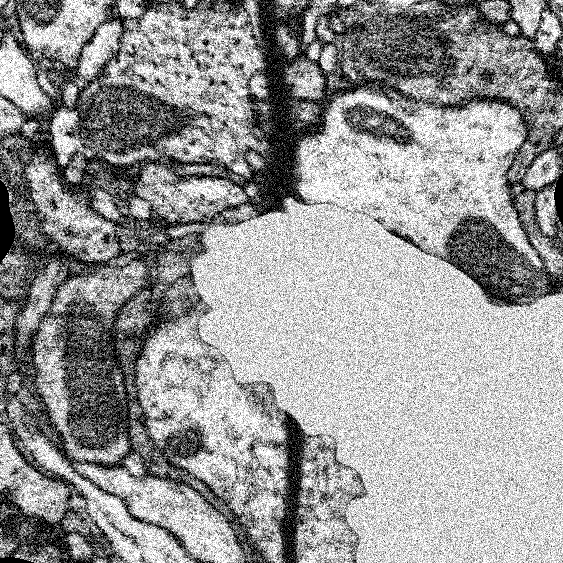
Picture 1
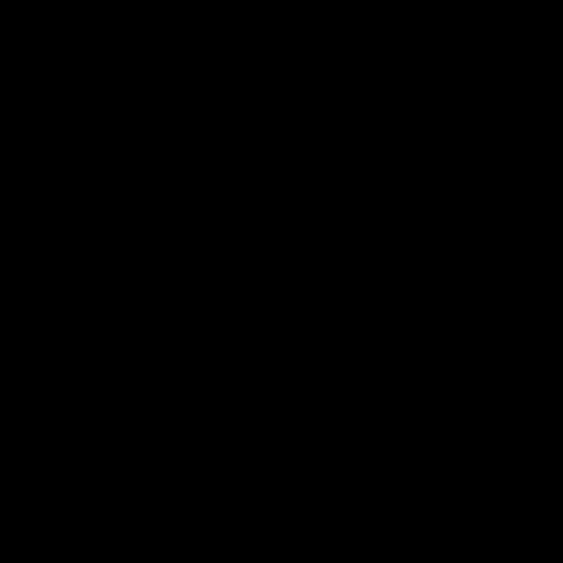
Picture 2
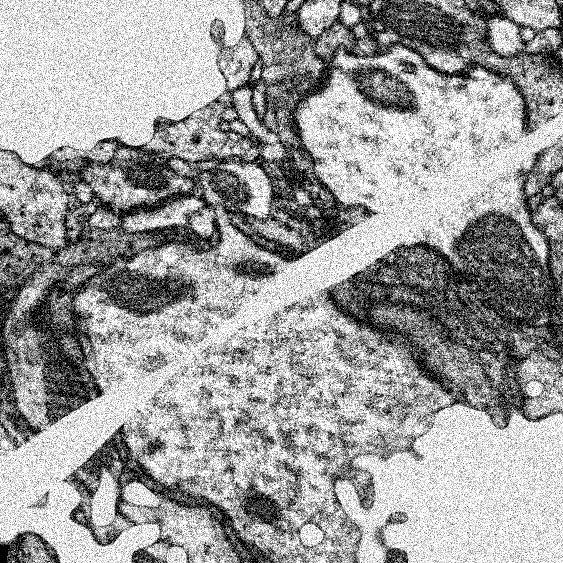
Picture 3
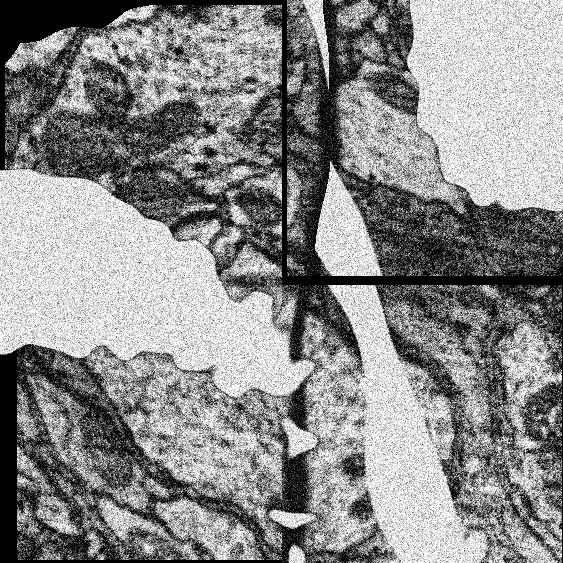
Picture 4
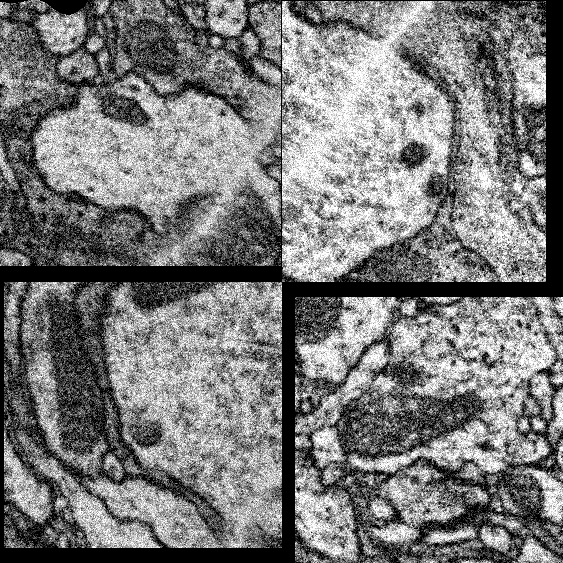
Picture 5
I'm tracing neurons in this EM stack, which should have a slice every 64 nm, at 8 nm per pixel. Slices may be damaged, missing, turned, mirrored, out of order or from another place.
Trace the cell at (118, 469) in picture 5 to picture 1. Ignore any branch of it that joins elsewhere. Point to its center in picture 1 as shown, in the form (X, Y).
(134, 463)

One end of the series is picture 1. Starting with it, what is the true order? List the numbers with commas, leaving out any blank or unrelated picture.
1, 5, 3, 4

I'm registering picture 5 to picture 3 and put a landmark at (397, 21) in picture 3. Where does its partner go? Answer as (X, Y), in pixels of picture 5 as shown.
(131, 44)

